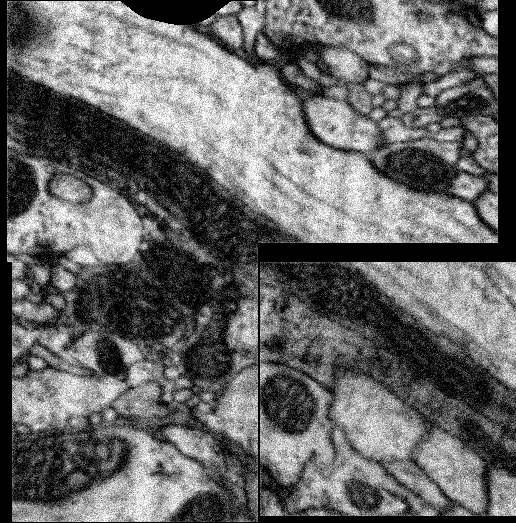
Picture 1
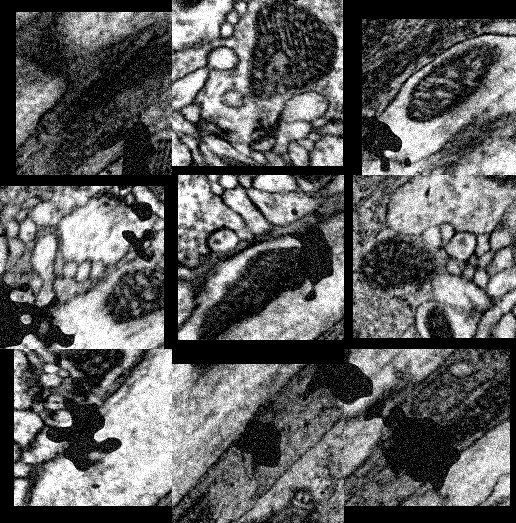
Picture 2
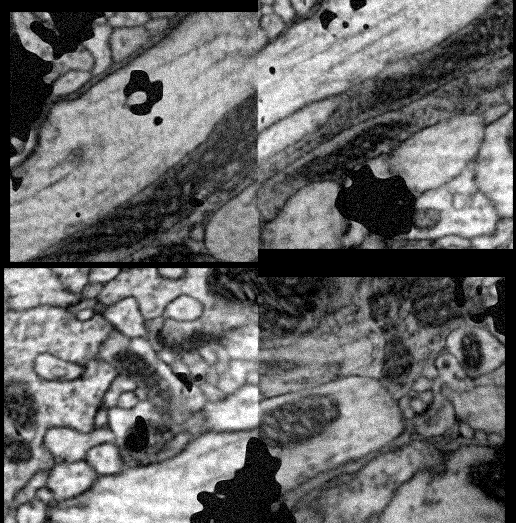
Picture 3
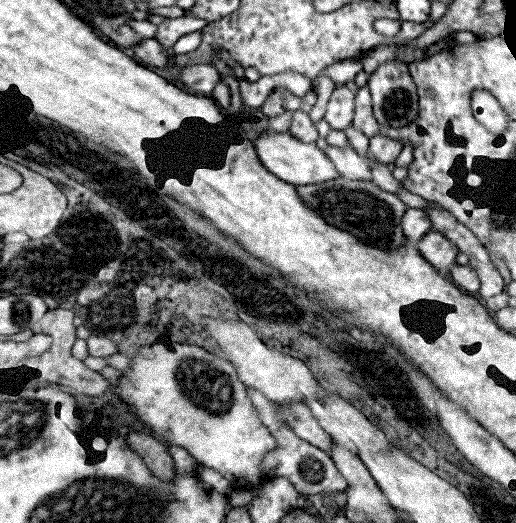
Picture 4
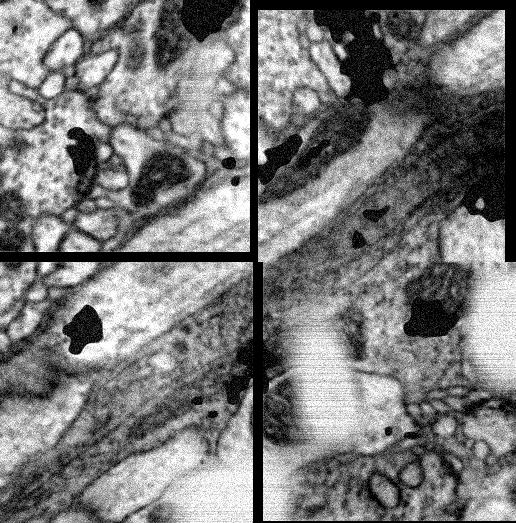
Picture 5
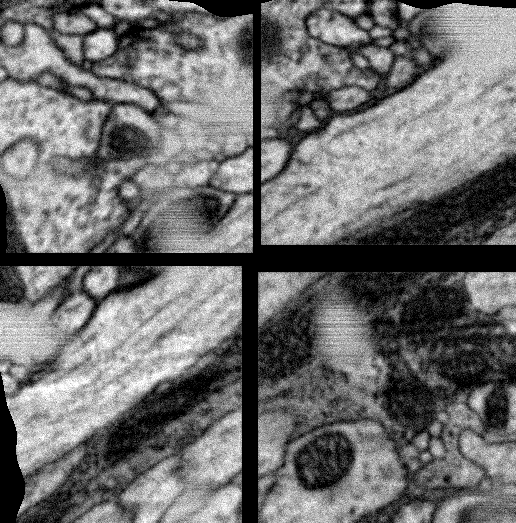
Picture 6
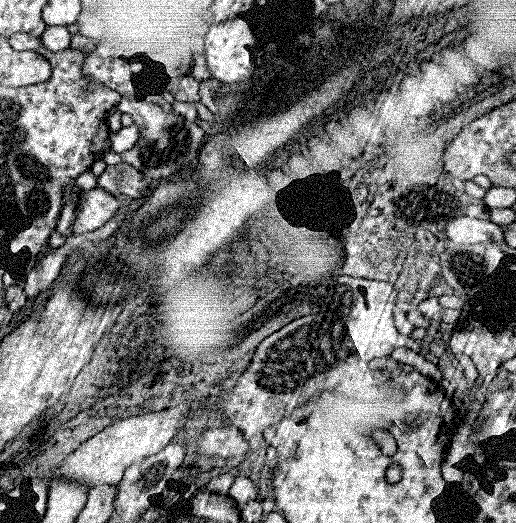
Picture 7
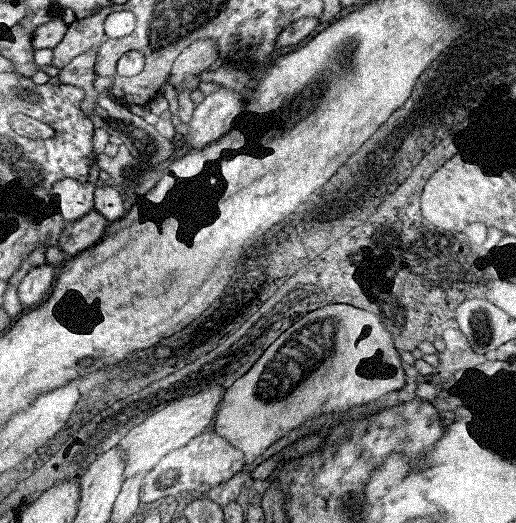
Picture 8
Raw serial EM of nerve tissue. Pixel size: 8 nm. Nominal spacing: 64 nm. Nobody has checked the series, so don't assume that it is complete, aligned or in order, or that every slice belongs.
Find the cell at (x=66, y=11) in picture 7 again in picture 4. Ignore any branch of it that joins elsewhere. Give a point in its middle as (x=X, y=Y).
(x=412, y=8)

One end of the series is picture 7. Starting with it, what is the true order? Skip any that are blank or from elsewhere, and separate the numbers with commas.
7, 5, 2, 8, 3, 1, 6, 4

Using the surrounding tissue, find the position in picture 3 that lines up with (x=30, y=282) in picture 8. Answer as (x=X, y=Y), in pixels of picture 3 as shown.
(x=27, y=518)

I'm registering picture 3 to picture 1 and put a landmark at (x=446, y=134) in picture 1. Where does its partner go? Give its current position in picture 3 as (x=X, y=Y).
(x=129, y=398)

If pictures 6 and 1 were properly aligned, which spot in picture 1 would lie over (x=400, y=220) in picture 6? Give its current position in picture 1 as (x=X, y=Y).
(x=227, y=198)

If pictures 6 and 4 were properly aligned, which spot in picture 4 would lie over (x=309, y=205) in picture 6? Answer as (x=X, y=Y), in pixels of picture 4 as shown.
(x=231, y=197)

